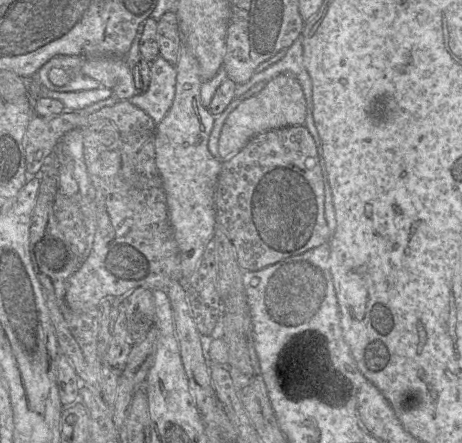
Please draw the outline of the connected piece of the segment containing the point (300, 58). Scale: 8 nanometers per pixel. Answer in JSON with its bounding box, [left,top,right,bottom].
[235,39,321,157]

